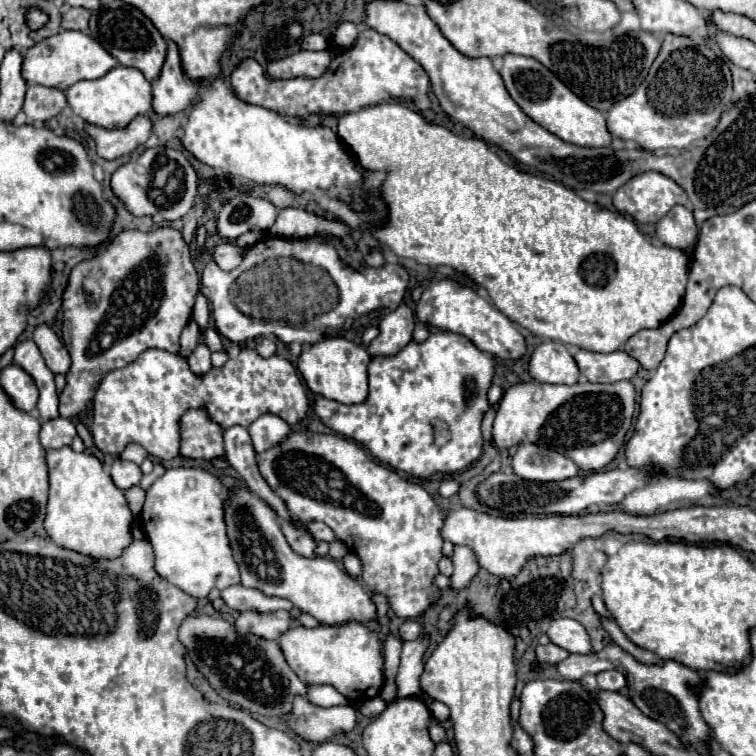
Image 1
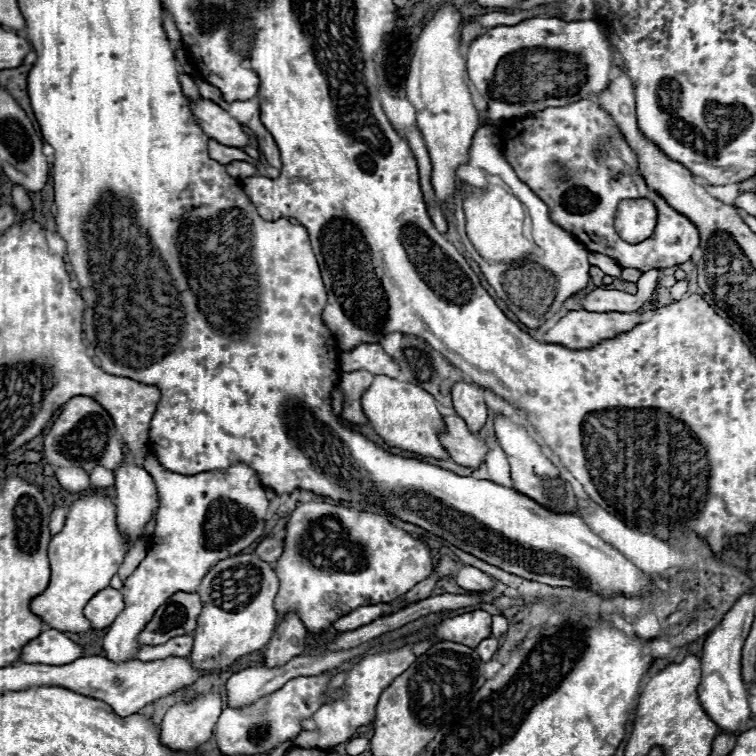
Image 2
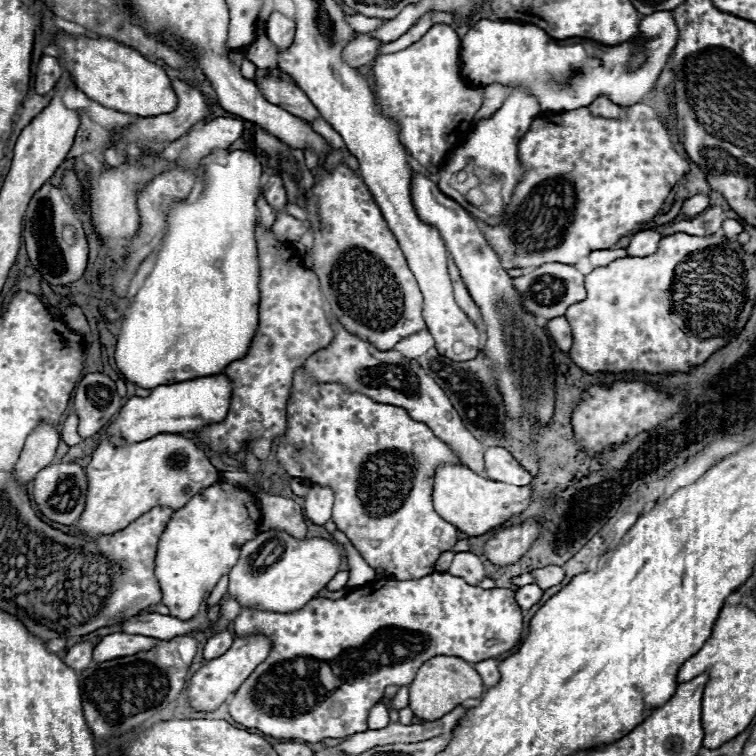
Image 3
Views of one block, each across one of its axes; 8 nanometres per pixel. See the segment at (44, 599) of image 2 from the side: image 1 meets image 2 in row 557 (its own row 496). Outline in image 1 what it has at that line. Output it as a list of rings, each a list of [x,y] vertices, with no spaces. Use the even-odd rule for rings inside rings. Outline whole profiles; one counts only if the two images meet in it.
[[[70,446],[46,452],[50,472],[50,498],[44,528],[48,536],[68,548],[92,558],[114,560],[132,542],[132,512],[126,496],[112,482],[110,474],[102,468],[100,460],[74,452]]]

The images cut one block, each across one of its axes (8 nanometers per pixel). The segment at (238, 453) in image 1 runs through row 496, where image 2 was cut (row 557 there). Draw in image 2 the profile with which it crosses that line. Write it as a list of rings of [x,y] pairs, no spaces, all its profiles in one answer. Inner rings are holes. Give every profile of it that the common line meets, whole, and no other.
[[[268,536],[260,542],[260,546],[256,548],[256,556],[260,556],[262,560],[268,562],[276,562],[282,556],[284,550],[284,536]]]

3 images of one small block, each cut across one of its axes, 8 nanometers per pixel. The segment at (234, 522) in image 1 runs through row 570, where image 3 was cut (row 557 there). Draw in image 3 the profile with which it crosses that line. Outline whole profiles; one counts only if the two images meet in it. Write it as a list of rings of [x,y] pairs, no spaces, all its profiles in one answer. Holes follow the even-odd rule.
[[[266,530],[242,546],[240,560],[230,570],[230,584],[228,584],[226,596],[236,598],[242,606],[254,604],[254,606],[268,610],[268,612],[294,612],[294,610],[304,608],[322,588],[326,588],[326,584],[340,570],[342,560],[344,560],[344,546],[340,542],[336,542],[334,538],[296,540],[296,538],[288,536],[288,532]]]

